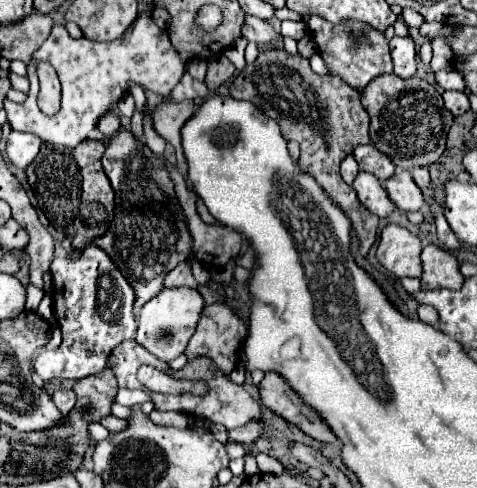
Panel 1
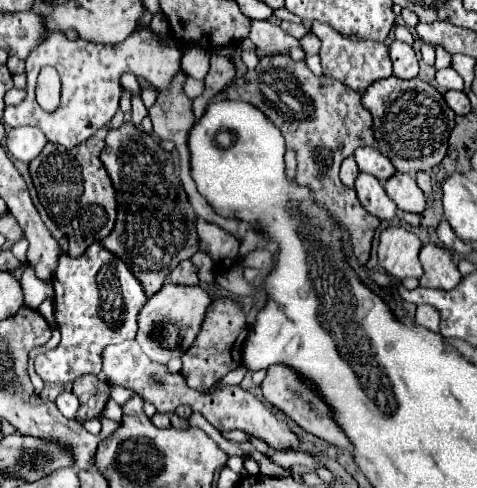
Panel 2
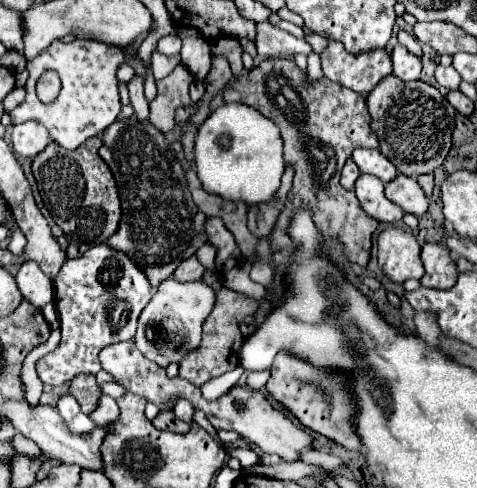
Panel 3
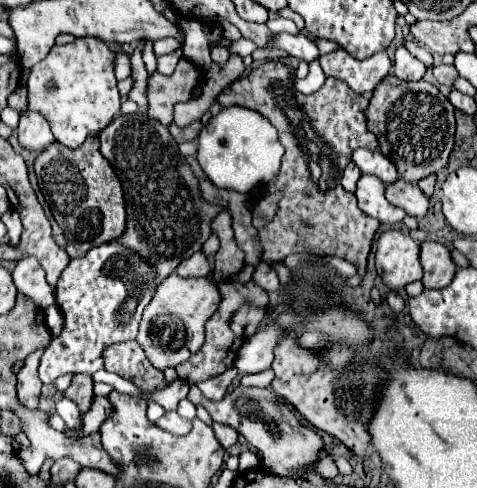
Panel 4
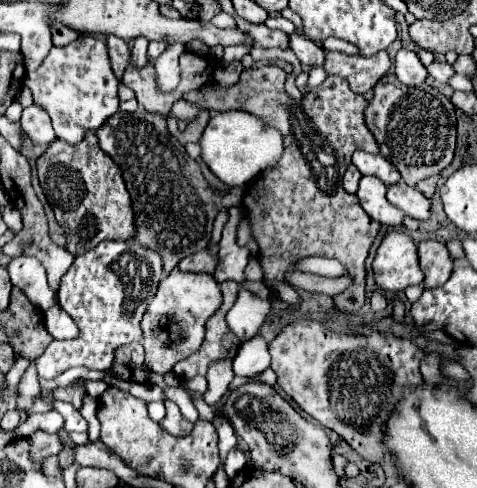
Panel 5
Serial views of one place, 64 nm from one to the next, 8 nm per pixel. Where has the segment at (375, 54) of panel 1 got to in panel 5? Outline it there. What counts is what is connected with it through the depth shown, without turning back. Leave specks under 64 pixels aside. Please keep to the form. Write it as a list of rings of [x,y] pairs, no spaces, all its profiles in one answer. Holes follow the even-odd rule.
[[[384,50],[374,56],[348,56],[344,52],[328,52],[326,64],[324,64],[326,74],[342,76],[350,84],[350,90],[356,94],[366,94],[368,90],[372,90],[376,86],[376,82],[388,74],[388,68],[390,68],[390,58]]]

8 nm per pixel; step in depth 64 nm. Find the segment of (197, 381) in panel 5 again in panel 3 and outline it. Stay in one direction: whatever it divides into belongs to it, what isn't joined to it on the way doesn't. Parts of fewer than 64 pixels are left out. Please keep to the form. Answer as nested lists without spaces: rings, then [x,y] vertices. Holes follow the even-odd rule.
[[[236,366],[234,370],[230,370],[230,372],[214,378],[214,380],[208,380],[206,384],[202,384],[200,390],[202,390],[204,398],[206,398],[206,400],[218,400],[220,396],[224,396],[224,394],[238,382],[238,378],[240,378],[242,372],[244,372],[244,370],[242,370],[240,366]]]

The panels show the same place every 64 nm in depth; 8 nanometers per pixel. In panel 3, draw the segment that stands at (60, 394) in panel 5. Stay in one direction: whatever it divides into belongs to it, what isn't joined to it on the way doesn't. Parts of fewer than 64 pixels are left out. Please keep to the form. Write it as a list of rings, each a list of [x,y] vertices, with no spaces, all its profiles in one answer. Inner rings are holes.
[[[80,374],[74,376],[70,382],[70,392],[78,400],[84,414],[90,414],[98,406],[98,398],[102,396],[96,378],[92,374]]]

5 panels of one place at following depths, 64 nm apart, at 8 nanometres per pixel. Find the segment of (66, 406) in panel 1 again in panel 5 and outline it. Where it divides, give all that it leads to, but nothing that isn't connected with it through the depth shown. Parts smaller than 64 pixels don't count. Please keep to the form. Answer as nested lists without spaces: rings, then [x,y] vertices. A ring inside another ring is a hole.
[[[54,402],[54,408],[62,414],[64,418],[64,428],[68,432],[86,432],[88,422],[82,418],[82,414],[68,402]]]

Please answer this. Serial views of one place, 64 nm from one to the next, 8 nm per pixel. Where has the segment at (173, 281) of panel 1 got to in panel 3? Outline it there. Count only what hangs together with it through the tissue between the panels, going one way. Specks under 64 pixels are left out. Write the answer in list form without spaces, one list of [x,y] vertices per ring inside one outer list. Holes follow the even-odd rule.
[[[190,256],[188,260],[184,260],[176,272],[174,278],[180,282],[192,282],[192,280],[200,280],[204,276],[204,266],[198,262],[196,256]]]

